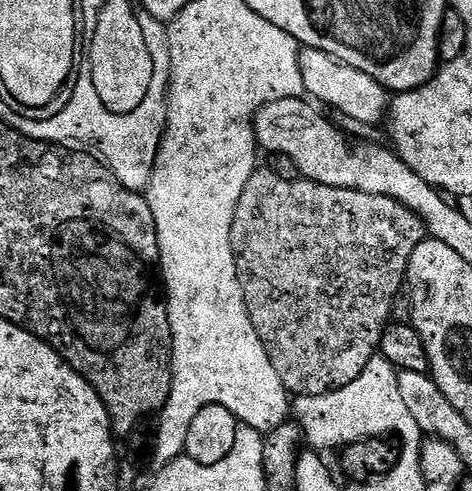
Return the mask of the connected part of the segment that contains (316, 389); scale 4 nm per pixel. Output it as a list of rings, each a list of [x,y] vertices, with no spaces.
[[[264,168],[257,169],[256,173],[250,176],[242,192],[242,200],[238,200],[238,208],[234,212],[232,247],[236,253],[236,267],[248,315],[270,356],[270,364],[274,364],[274,372],[282,376],[282,384],[287,388],[289,395],[326,394],[332,390],[344,388],[351,381],[357,380],[362,370],[366,368],[366,364],[378,354],[384,328],[389,325],[393,317],[392,304],[395,296],[400,286],[405,285],[406,282],[410,256],[414,256],[414,248],[418,248],[418,244],[425,242],[426,231],[424,221],[414,212],[410,212],[406,204],[398,204],[398,200],[293,178],[283,178],[282,175],[275,174],[272,170],[264,170]]]

